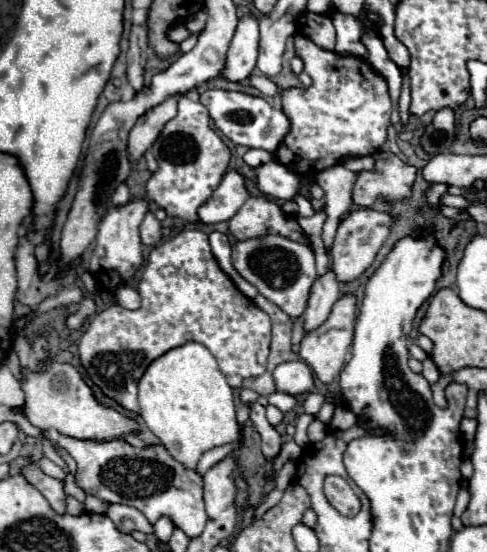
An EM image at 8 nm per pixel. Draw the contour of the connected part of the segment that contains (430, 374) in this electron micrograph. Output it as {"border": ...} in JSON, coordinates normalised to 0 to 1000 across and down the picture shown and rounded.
{"border":[[[875,649],[867,659],[871,659],[867,681],[871,681],[871,685],[883,692],[883,696],[895,696],[895,692],[899,692],[899,685],[903,685],[903,674],[899,674],[895,659],[887,656],[887,649]]]}

